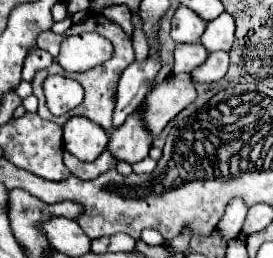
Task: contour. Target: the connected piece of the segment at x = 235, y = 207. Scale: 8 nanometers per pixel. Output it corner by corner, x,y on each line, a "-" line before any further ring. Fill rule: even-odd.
232,200
230,204
228,204
228,208
226,208
226,212
224,212
224,216
220,218
220,222
218,222
218,234
226,240
226,242
230,242
230,240
234,240
238,234
240,234
240,228
242,228
242,222
244,222
244,218
246,218
246,212
248,212
248,208
246,208
246,204
242,202
242,200

